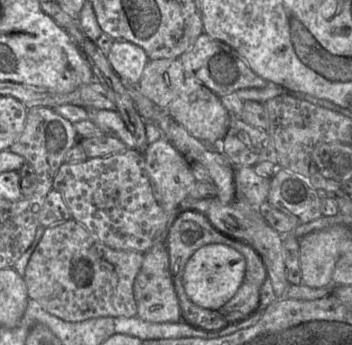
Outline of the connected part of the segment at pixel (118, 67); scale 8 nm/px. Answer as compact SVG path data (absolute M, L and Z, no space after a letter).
M115 40L107 58L114 72L128 86L138 86L150 61L140 46L125 40Z

